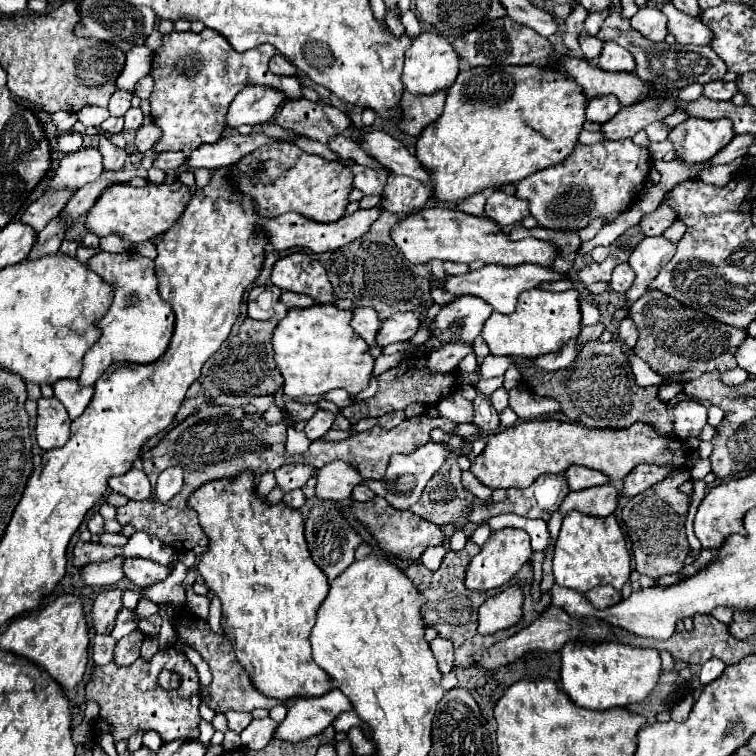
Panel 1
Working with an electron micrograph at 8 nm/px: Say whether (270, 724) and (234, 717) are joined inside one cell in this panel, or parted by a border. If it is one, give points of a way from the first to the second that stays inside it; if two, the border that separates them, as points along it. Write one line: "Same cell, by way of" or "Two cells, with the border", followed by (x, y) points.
Two cells, with the border (240, 734), (242, 733), (242, 731), (244, 731), (244, 729), (246, 729), (246, 727), (248, 727), (248, 725), (250, 725), (253, 719)

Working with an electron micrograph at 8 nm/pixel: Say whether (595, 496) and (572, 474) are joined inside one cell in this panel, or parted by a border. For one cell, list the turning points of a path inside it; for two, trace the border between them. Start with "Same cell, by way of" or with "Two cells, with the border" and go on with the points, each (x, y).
Two cells, with the border (571, 491), (581, 491), (582, 489), (589, 489), (590, 487), (597, 487), (600, 485), (610, 484)

